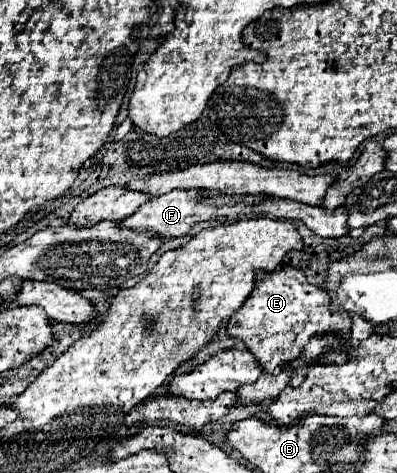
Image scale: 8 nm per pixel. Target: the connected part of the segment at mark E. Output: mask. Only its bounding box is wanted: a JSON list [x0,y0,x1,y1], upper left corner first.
[228,267,350,373]

